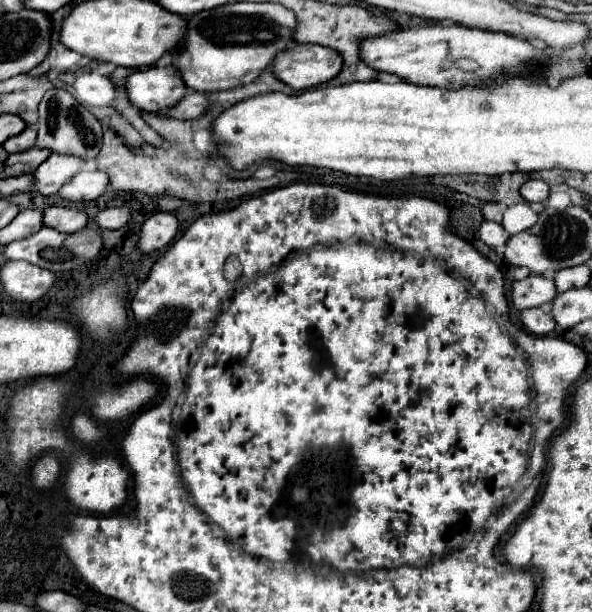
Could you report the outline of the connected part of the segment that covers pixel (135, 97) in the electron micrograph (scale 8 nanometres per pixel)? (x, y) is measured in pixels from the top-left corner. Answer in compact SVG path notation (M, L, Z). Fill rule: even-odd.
M171 65L135 71L125 79L125 91L133 107L147 113L159 113L179 103L187 87L179 71Z

